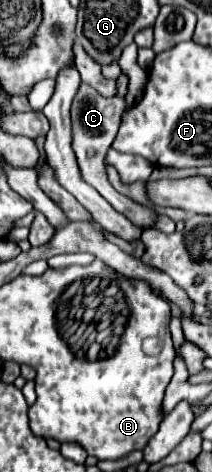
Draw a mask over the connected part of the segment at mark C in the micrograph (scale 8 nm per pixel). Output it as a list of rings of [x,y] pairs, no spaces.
[[[81,83],[79,91],[75,93],[75,99],[71,103],[71,127],[73,127],[73,151],[77,155],[77,163],[81,169],[83,179],[93,185],[99,195],[111,205],[115,207],[119,213],[127,215],[135,225],[147,229],[151,227],[153,219],[155,219],[155,211],[149,207],[143,207],[135,201],[131,201],[129,197],[121,195],[119,191],[115,191],[107,179],[107,171],[105,171],[105,155],[111,149],[111,143],[117,135],[117,129],[121,125],[121,115],[125,109],[125,99],[121,97],[103,97],[97,89],[93,89],[89,83]]]

